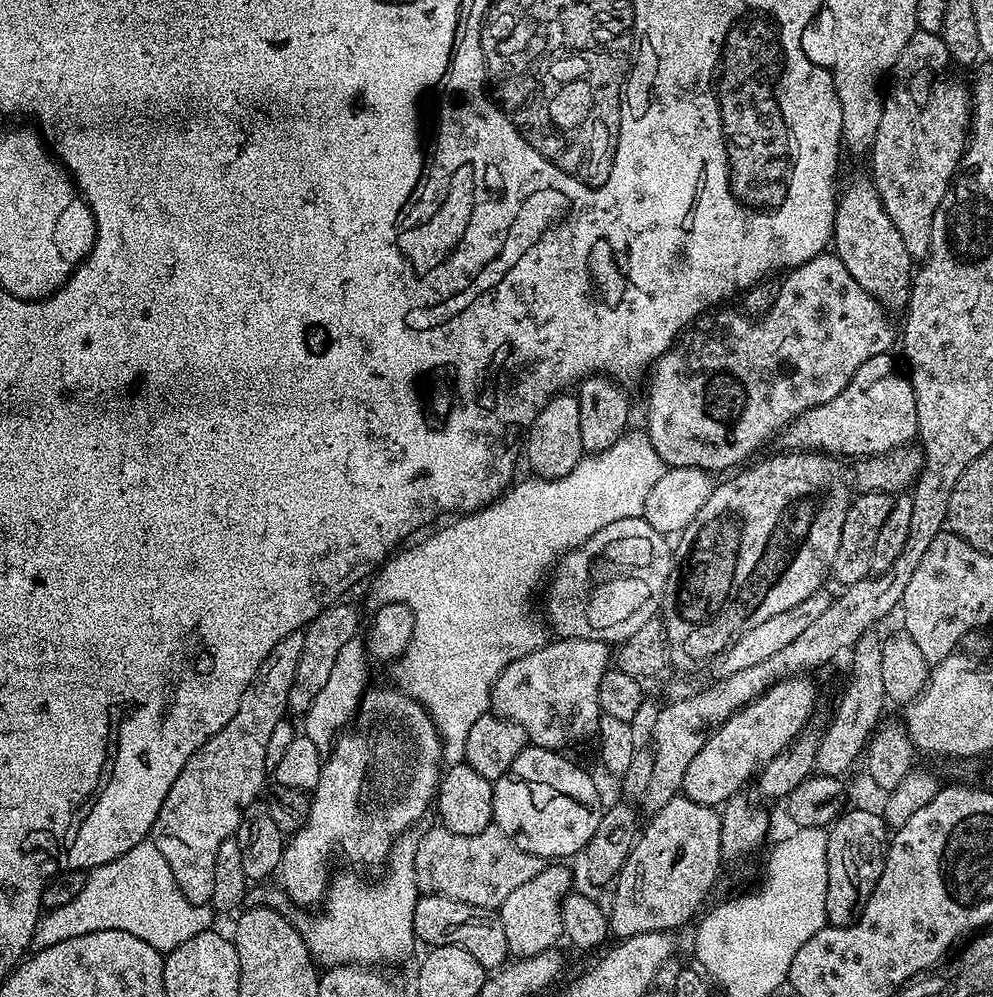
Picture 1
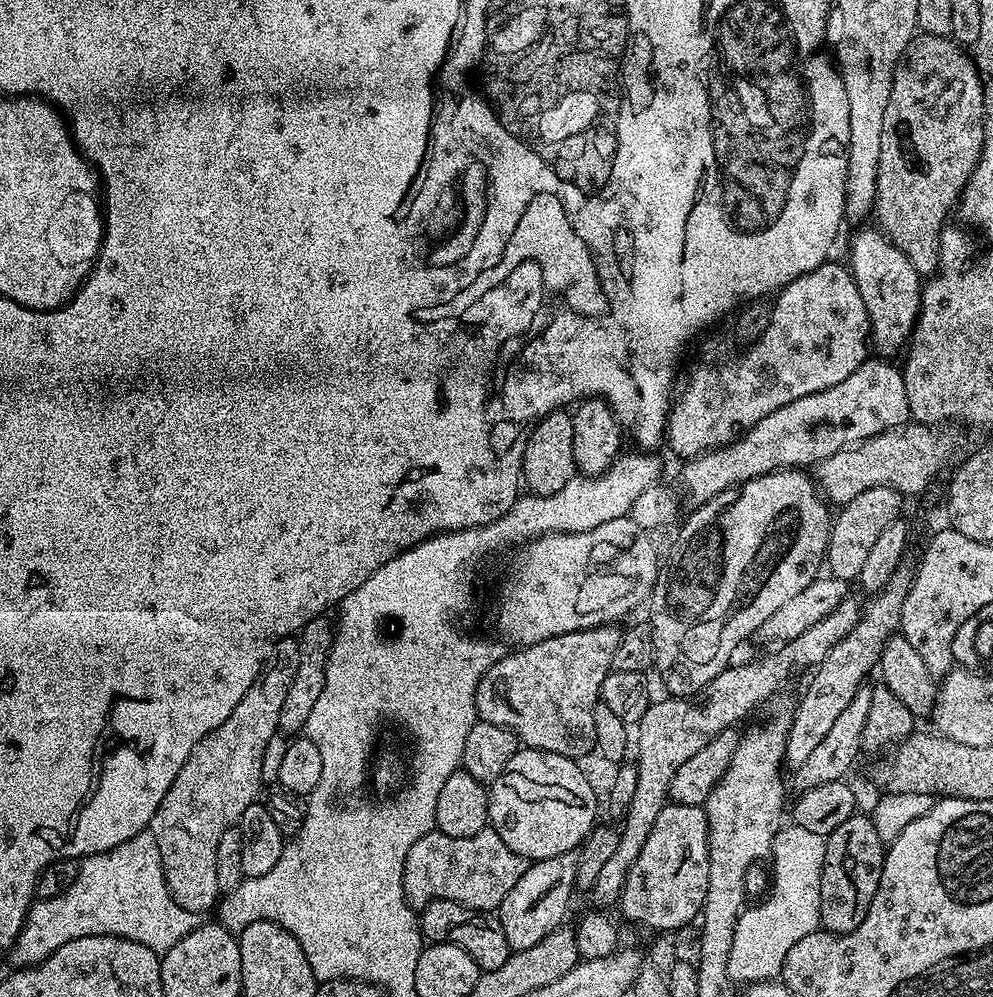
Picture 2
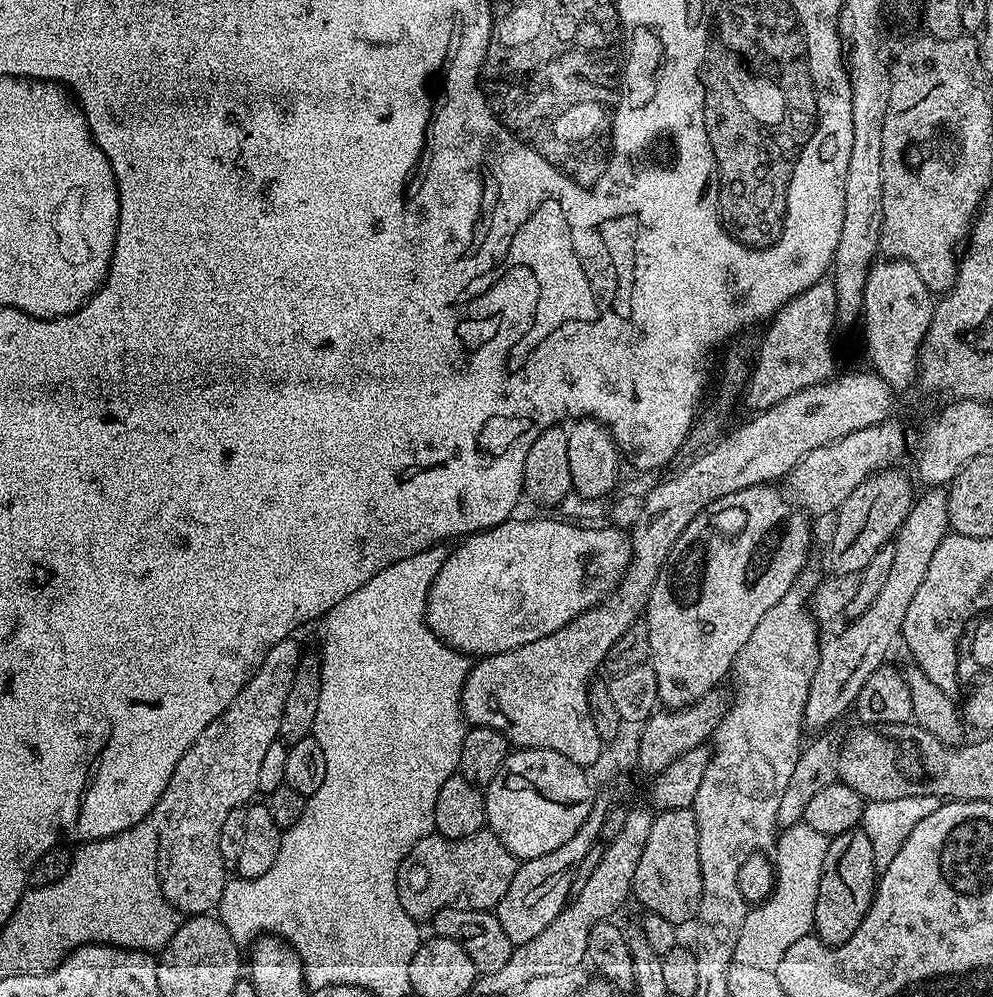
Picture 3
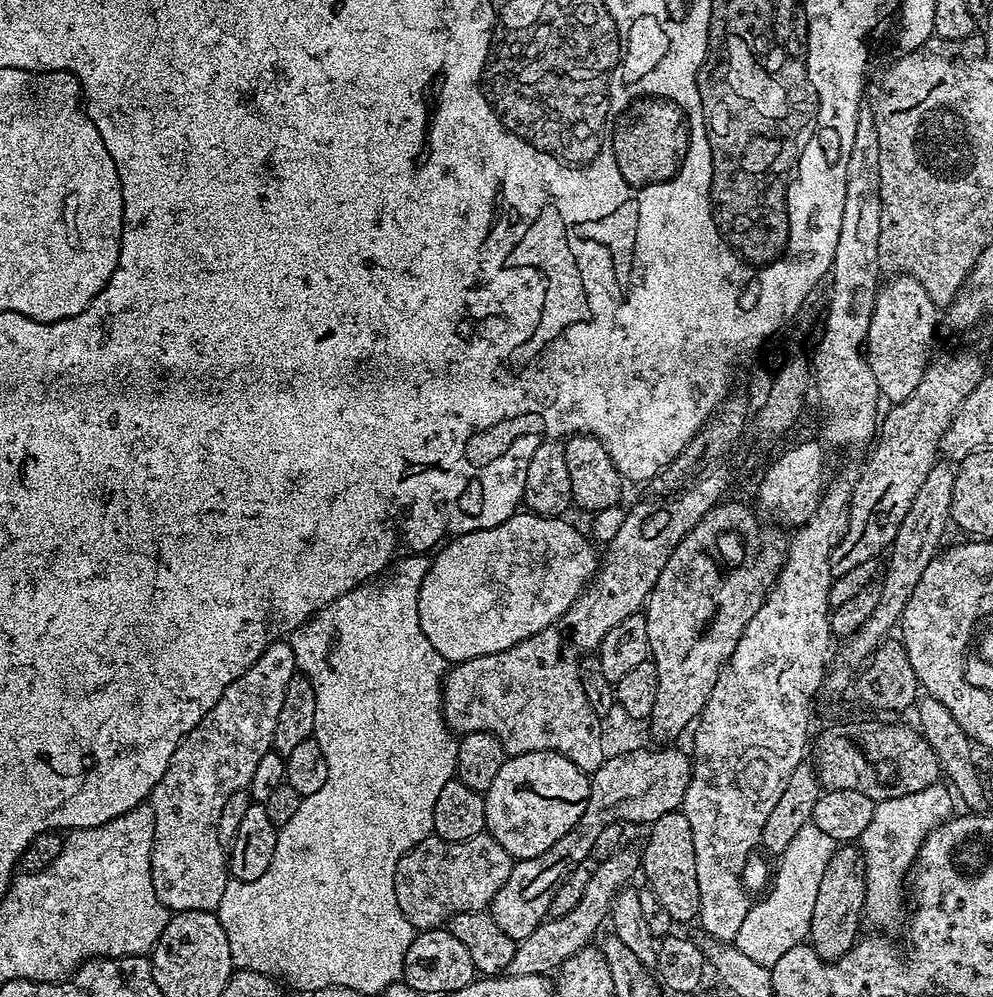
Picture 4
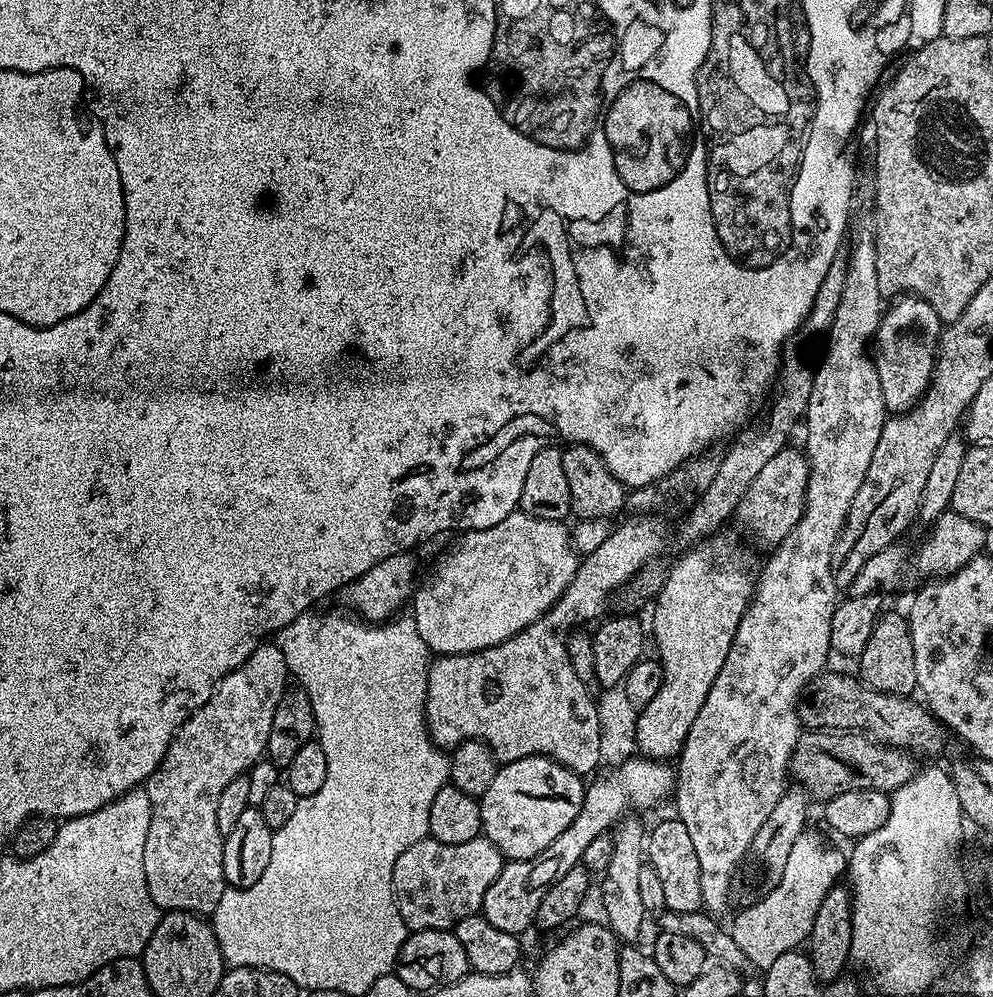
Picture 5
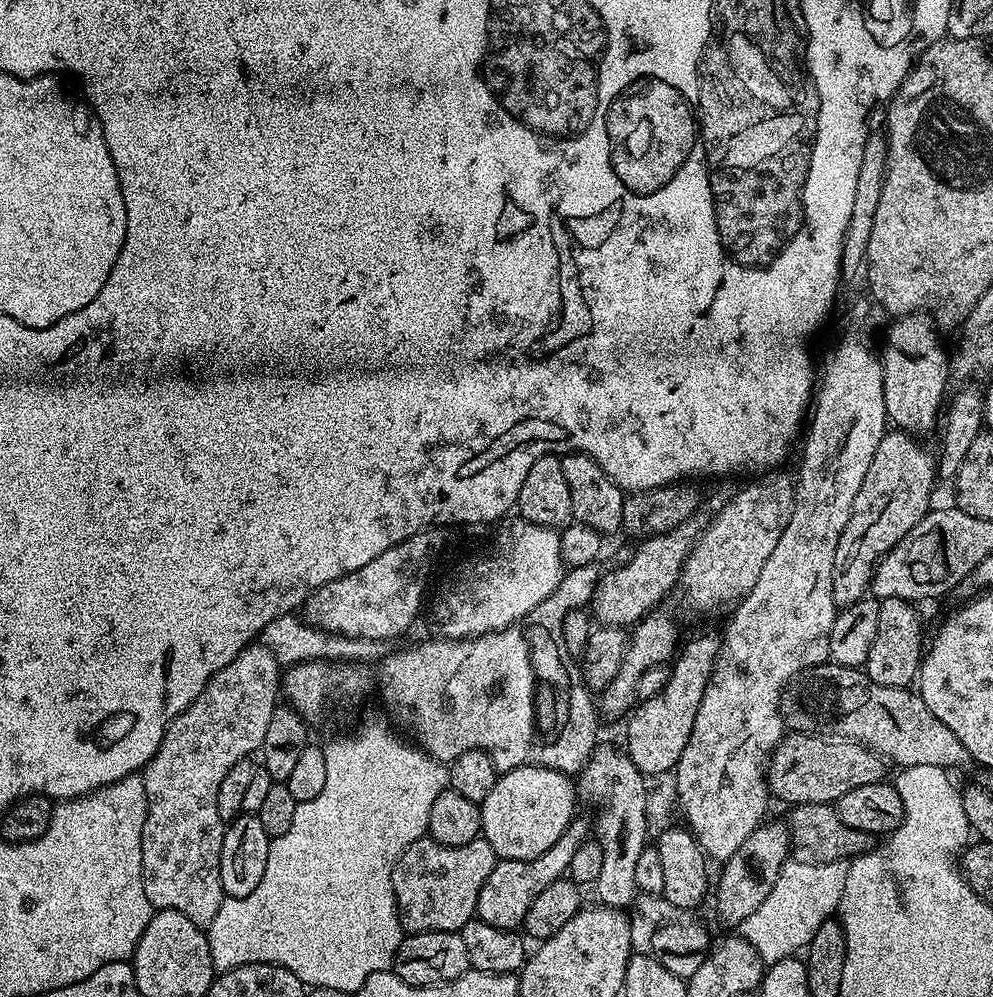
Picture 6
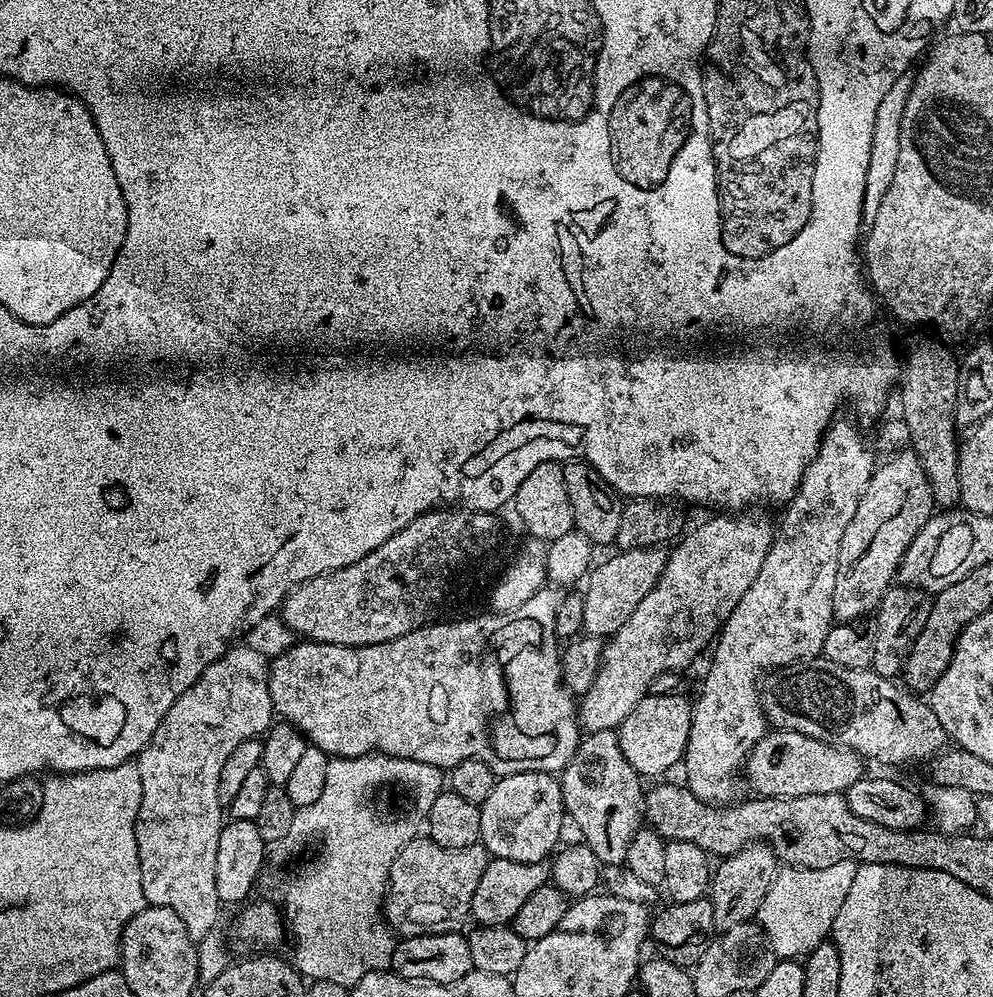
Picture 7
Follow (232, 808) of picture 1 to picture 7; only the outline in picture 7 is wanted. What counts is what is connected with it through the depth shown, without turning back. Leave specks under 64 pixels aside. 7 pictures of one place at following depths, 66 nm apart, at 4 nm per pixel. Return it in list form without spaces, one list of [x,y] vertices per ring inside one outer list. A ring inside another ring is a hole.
[[[247,646],[229,648],[226,654],[222,654],[222,658],[218,658],[213,664],[206,666],[206,670],[198,678],[198,682],[194,682],[194,686],[190,686],[190,690],[186,690],[186,694],[178,697],[174,706],[170,706],[166,718],[162,718],[158,730],[154,730],[150,742],[140,751],[139,757],[135,761],[140,771],[140,777],[144,780],[142,782],[142,806],[138,810],[138,818],[136,819],[138,866],[142,870],[142,894],[149,905],[158,908],[172,908],[174,914],[178,914],[178,918],[182,918],[186,930],[197,942],[214,931],[217,927],[216,919],[219,918],[220,911],[222,911],[222,905],[218,898],[218,886],[214,886],[214,862],[218,859],[218,834],[226,823],[226,808],[220,803],[220,795],[218,794],[218,778],[222,778],[222,766],[225,764],[226,758],[230,758],[230,754],[234,754],[234,746],[253,738],[263,737],[274,723],[272,699],[268,689],[268,666],[269,661],[262,654],[258,654],[258,650]]]

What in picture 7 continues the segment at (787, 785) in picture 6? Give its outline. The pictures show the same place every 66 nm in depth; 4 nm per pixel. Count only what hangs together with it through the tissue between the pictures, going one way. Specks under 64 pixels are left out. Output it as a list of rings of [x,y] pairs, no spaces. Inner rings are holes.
[[[765,731],[758,743],[749,750],[742,764],[742,772],[752,783],[753,793],[760,796],[802,798],[802,794],[847,793],[854,782],[866,772],[865,761],[849,748],[827,744],[797,732]]]

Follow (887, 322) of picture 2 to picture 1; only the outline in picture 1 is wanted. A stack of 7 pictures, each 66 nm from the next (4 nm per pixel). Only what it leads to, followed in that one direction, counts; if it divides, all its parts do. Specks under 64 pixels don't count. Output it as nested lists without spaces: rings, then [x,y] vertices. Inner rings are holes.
[[[871,179],[856,180],[845,192],[843,189],[839,193],[831,243],[842,266],[850,270],[850,278],[854,278],[854,282],[858,282],[866,294],[873,296],[885,310],[907,309],[914,261],[906,250],[906,242],[902,242],[902,236],[898,230],[894,230],[894,222],[890,222]]]

